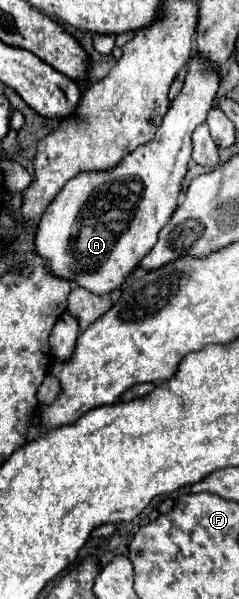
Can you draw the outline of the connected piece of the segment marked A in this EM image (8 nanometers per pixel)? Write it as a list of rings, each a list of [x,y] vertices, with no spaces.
[[[193,56],[181,94],[171,102],[169,112],[165,114],[155,138],[123,158],[123,162],[109,172],[91,172],[75,176],[63,186],[55,200],[47,206],[41,216],[37,234],[35,234],[35,252],[47,258],[47,270],[59,278],[75,280],[79,286],[105,294],[123,286],[127,276],[139,266],[143,256],[151,250],[151,244],[157,242],[159,230],[169,222],[171,214],[177,208],[181,194],[181,180],[185,178],[191,164],[191,134],[205,122],[207,112],[213,108],[215,94],[219,88],[219,72]]]

